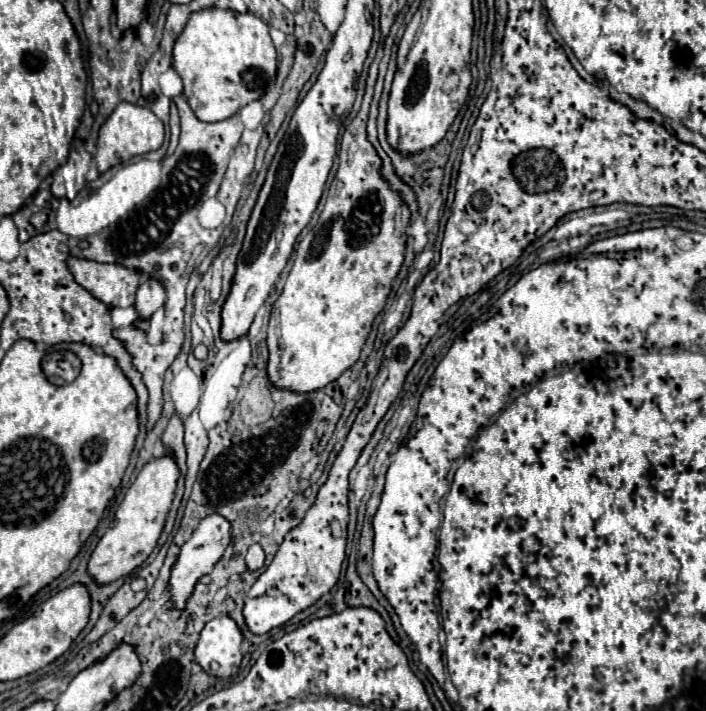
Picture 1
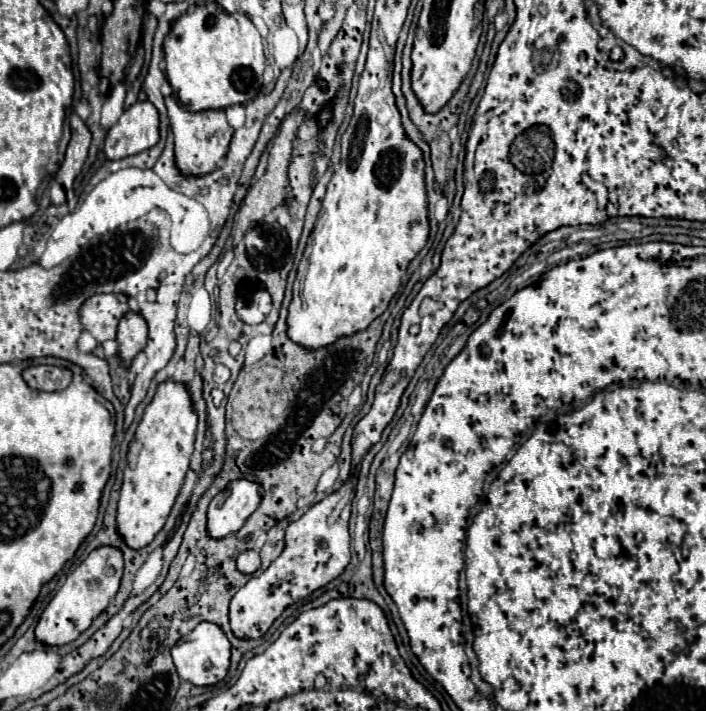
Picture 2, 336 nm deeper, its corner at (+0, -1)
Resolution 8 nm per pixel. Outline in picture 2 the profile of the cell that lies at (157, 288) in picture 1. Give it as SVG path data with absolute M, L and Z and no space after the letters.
M128 311L118 325L118 355L122 359L122 365L130 365L138 351L146 347L148 341L148 323L144 323L144 317L140 313Z

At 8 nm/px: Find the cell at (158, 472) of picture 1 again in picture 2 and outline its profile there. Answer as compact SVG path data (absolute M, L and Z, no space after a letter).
M162 383L136 429L128 453L128 465L124 469L116 525L128 547L144 549L164 527L188 471L190 455L194 451L194 433L196 413L186 387L182 383Z

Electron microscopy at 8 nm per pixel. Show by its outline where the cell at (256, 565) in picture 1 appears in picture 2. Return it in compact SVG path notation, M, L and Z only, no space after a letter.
M248 549L248 551L244 551L244 553L238 555L236 565L238 565L238 569L240 569L242 573L254 573L254 571L260 567L260 555L258 555L256 551Z

